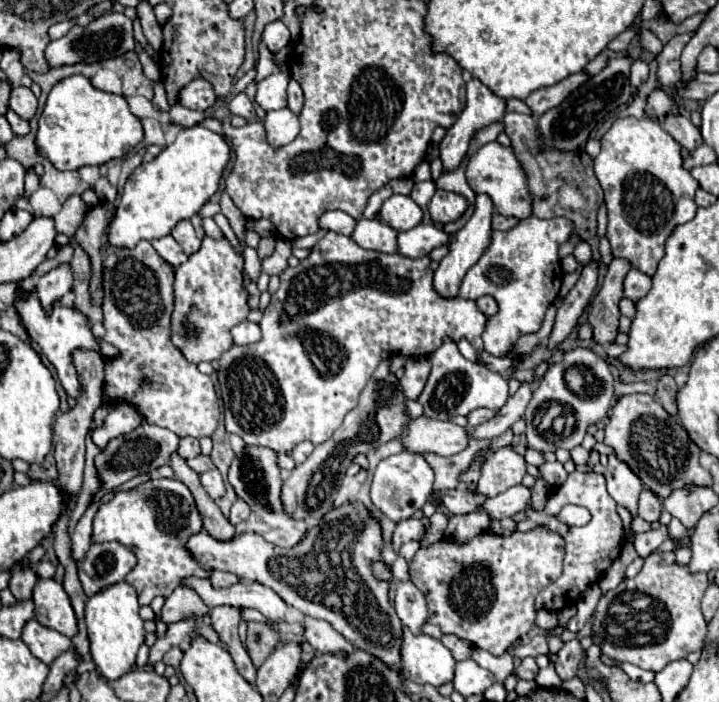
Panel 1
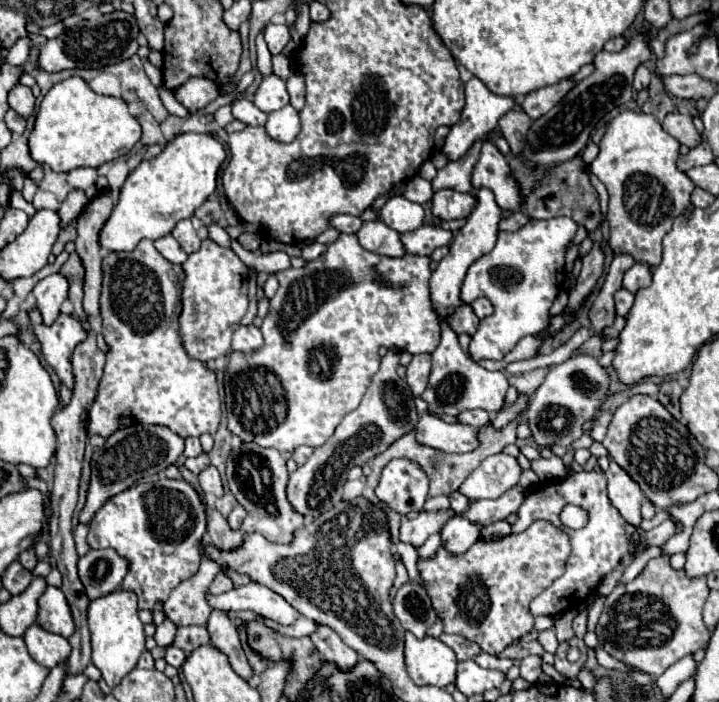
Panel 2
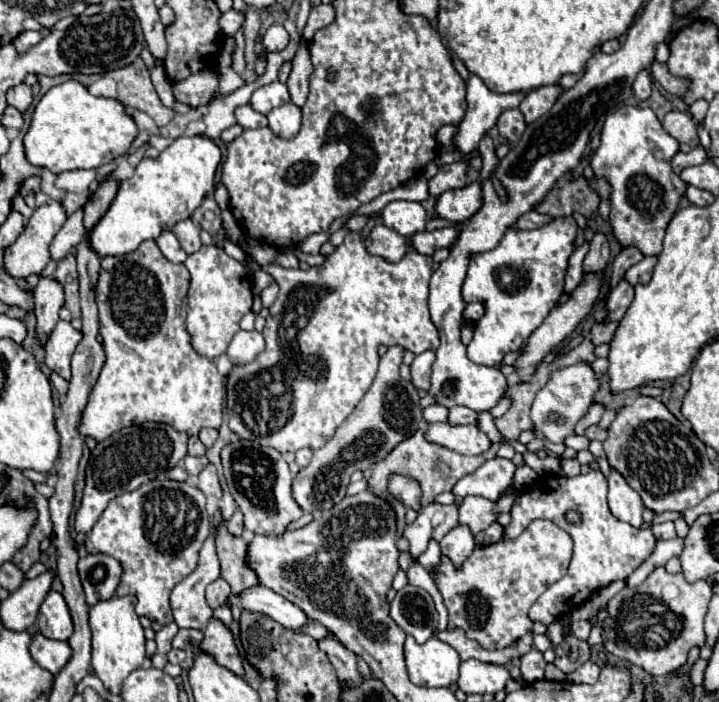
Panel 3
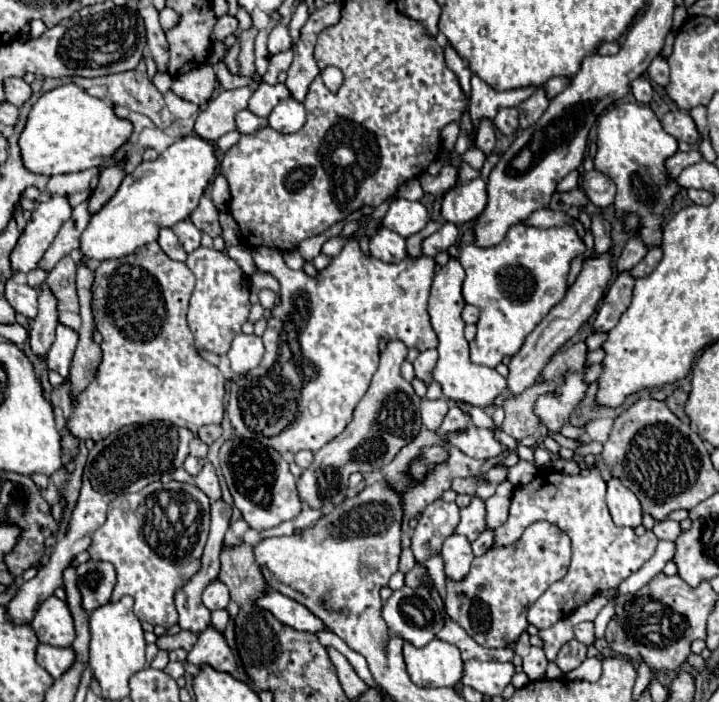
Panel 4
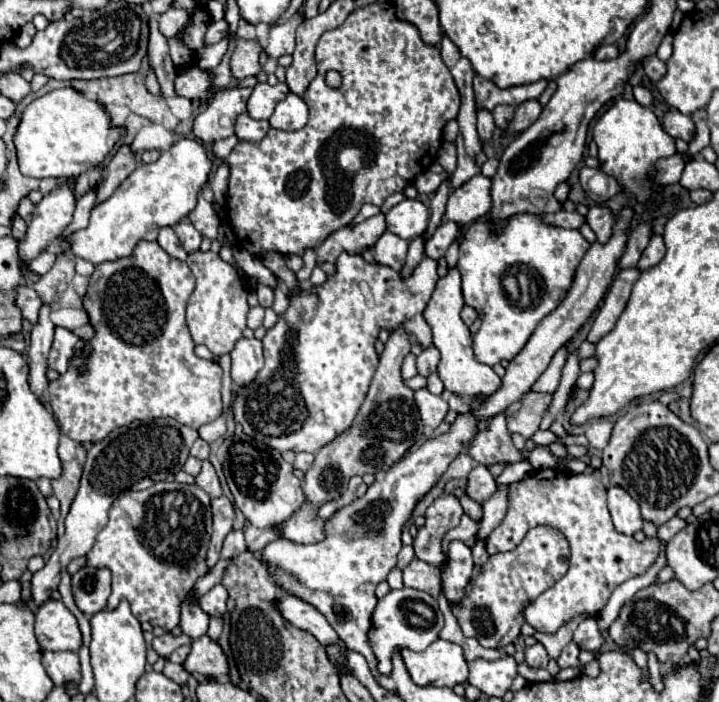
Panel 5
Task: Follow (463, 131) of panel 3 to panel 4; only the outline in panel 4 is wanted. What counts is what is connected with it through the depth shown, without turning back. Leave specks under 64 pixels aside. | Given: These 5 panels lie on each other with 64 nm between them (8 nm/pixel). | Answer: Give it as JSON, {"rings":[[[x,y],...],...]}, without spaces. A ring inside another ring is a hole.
{"rings":[[[472,76],[472,94],[470,94],[470,116],[474,122],[474,128],[478,128],[482,118],[494,118],[496,112],[504,106],[518,106],[526,98],[530,98],[538,88],[514,88],[506,92],[498,92],[492,86],[488,86],[482,78]]]}

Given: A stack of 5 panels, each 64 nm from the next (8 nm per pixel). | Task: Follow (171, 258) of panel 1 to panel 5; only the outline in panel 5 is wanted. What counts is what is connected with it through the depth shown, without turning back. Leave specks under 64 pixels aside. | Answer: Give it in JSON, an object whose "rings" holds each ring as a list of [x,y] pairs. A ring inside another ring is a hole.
{"rings":[[[162,228],[162,230],[160,230],[160,234],[158,234],[158,244],[160,244],[160,246],[162,246],[162,248],[172,256],[172,258],[186,260],[186,256],[188,256],[172,228]]]}

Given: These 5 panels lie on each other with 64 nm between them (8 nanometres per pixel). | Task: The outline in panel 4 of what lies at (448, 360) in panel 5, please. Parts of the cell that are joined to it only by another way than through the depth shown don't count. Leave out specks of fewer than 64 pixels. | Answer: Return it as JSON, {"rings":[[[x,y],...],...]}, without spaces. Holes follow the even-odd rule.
{"rings":[[[450,258],[450,262],[434,276],[428,302],[428,316],[438,336],[438,354],[440,354],[438,364],[434,368],[434,380],[440,382],[444,396],[448,396],[450,400],[462,400],[472,406],[488,408],[506,388],[506,378],[500,376],[494,368],[480,366],[470,360],[468,340],[464,338],[464,320],[460,318],[460,312],[466,304],[462,298],[462,282],[464,282],[464,270],[460,268],[460,262],[456,258]]]}

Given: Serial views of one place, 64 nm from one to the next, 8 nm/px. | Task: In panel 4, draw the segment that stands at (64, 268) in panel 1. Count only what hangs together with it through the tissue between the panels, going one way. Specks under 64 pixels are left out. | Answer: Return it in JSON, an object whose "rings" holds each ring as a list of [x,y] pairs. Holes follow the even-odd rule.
{"rings":[[[40,292],[38,296],[40,308],[38,308],[38,316],[30,328],[30,346],[32,352],[40,358],[46,356],[46,352],[50,350],[52,342],[54,342],[54,330],[58,326],[56,320],[56,298],[48,296],[48,292]]]}

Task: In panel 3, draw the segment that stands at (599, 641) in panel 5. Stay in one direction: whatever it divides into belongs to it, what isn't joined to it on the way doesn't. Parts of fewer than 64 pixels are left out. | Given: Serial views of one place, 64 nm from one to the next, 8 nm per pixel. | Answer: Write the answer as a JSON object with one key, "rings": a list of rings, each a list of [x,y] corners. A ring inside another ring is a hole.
{"rings":[[[574,622],[574,624],[572,624],[572,634],[574,634],[578,640],[588,640],[590,630],[592,630],[592,624],[590,624],[590,622]]]}

